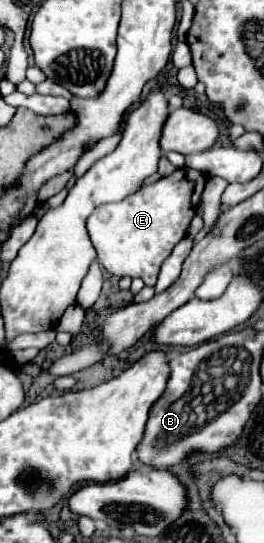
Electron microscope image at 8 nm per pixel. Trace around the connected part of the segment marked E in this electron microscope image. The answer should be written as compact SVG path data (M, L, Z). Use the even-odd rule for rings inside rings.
M180 168L150 186L142 186L122 202L98 206L90 214L86 228L102 266L114 276L142 278L146 286L154 286L162 262L186 236L188 226L196 216L196 206L200 204L204 186L204 172Z

